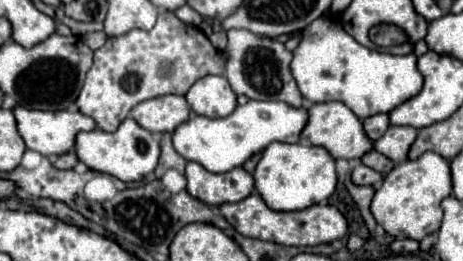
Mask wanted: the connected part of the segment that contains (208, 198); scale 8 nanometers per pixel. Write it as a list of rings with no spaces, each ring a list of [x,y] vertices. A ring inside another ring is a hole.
[[[187,162],[185,178],[187,192],[209,206],[241,202],[253,192],[253,176],[243,168],[233,168],[225,174],[213,174],[197,162]]]

